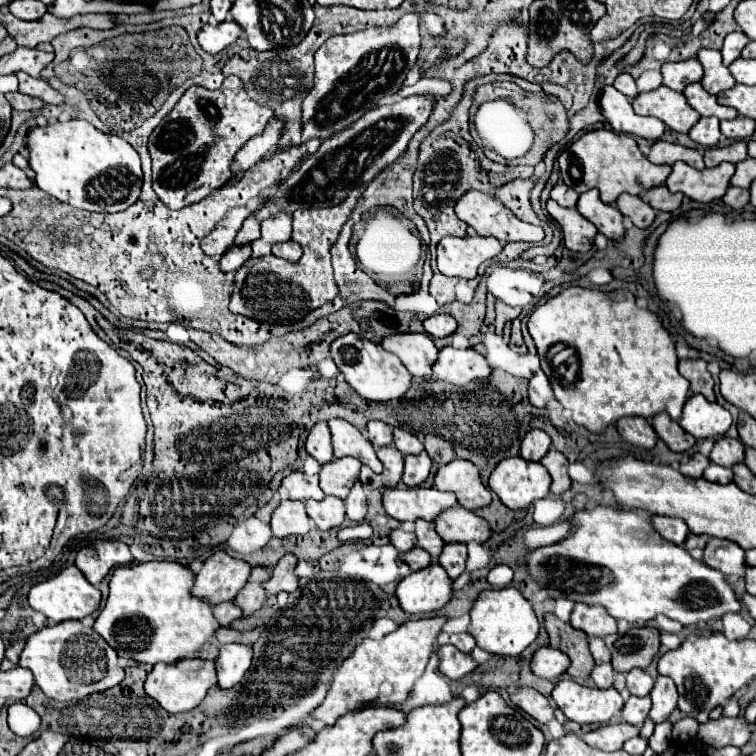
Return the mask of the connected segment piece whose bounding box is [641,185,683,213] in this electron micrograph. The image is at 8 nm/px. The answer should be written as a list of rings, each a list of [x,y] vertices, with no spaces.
[[[665,185],[657,187],[657,189],[651,189],[649,193],[645,193],[645,197],[641,197],[645,203],[649,203],[655,211],[675,211],[681,207],[681,193],[669,193],[669,189]]]

